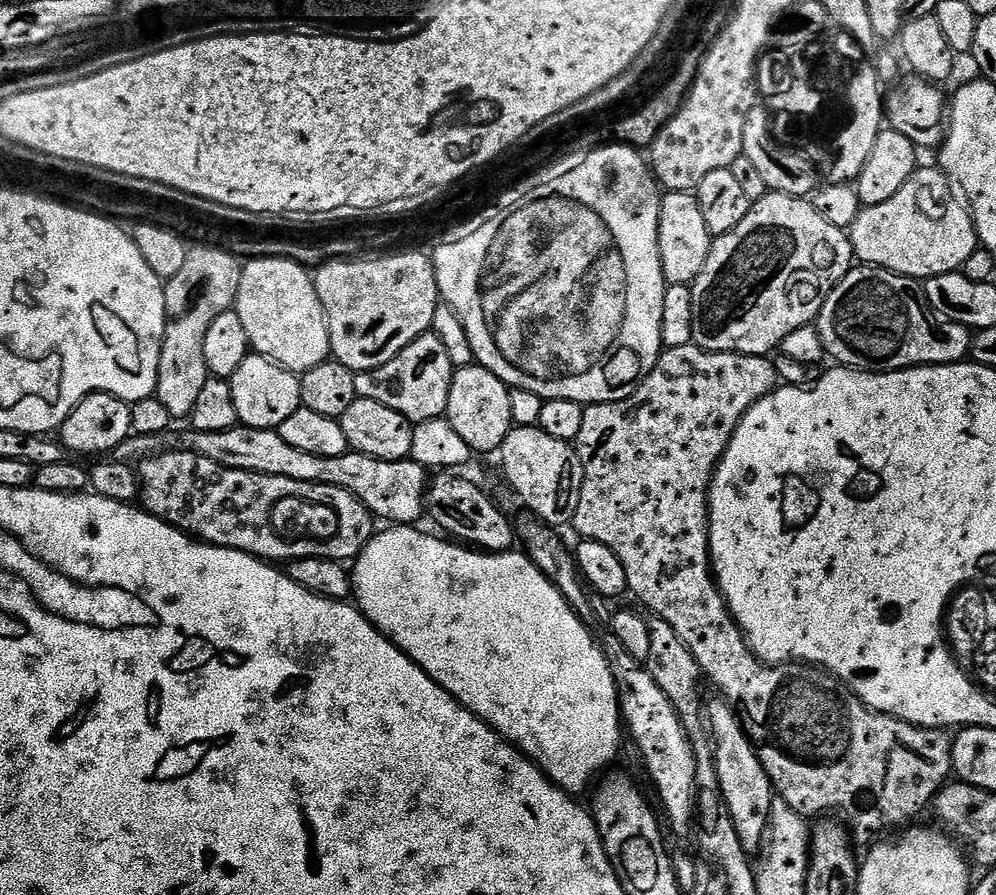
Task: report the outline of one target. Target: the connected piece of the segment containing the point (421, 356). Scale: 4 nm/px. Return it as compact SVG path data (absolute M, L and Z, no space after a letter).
M425 334L390 358L390 362L374 370L356 373L354 386L359 399L382 402L382 406L398 410L398 414L412 421L413 425L418 425L427 420L441 419L447 413L453 371L446 346L442 346L436 335Z

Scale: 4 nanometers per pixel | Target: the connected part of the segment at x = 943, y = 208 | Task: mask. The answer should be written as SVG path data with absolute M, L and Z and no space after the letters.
M917 167L894 198L878 206L861 207L850 229L855 259L861 265L885 268L921 282L930 276L961 271L970 254L976 252L978 241L971 211L956 201L952 192L953 185L939 167Z

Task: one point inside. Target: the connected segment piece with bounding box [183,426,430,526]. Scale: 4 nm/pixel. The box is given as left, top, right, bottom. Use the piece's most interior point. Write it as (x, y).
(396, 491)

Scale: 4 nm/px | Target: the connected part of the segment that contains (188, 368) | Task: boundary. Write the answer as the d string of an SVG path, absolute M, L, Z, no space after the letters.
M196 246L189 251L182 270L174 274L164 285L166 314L168 321L164 327L164 341L160 347L158 382L154 395L166 410L170 410L173 421L191 417L194 406L202 391L202 386L210 379L206 366L204 347L206 334L218 318L218 314L233 311L238 282L240 281L241 261L231 252L211 246Z

